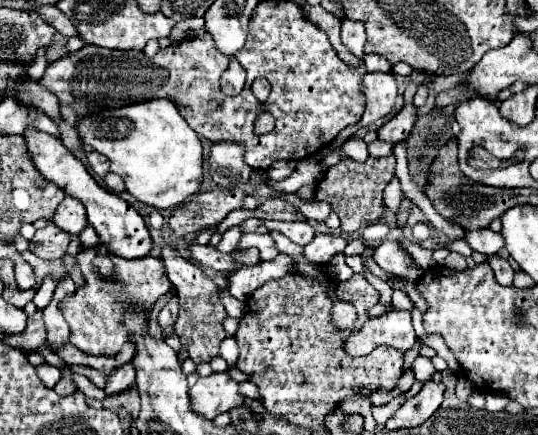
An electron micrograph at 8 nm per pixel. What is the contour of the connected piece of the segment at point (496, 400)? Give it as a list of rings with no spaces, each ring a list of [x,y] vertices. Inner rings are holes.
[[[488,392],[486,394],[486,404],[484,404],[484,408],[488,410],[488,412],[498,412],[498,410],[504,410],[504,406],[510,402],[510,398],[506,396],[506,394],[502,394],[502,392]]]

